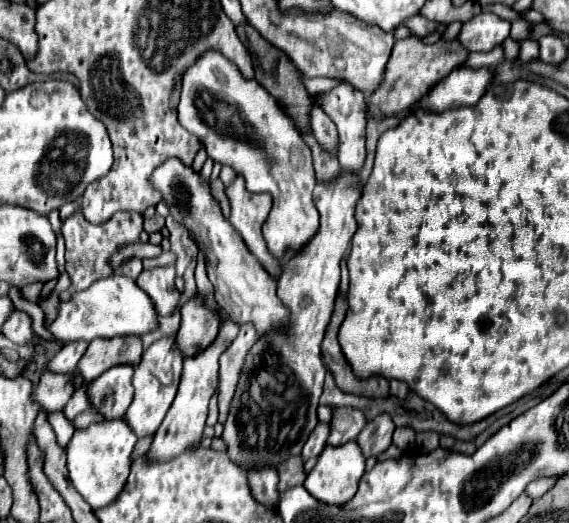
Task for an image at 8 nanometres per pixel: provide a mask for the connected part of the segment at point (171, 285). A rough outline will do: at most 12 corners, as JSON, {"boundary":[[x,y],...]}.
{"boundary":[[174,267],[144,269],[136,283],[164,317],[178,311]]}

